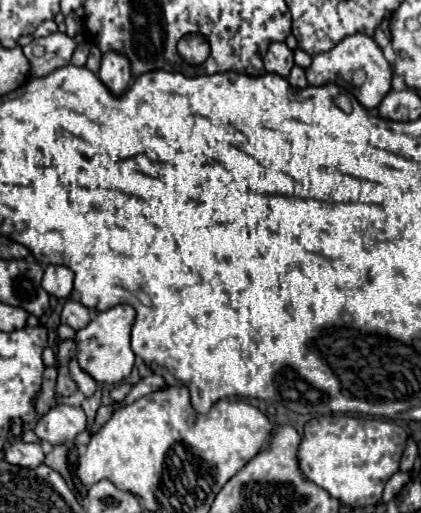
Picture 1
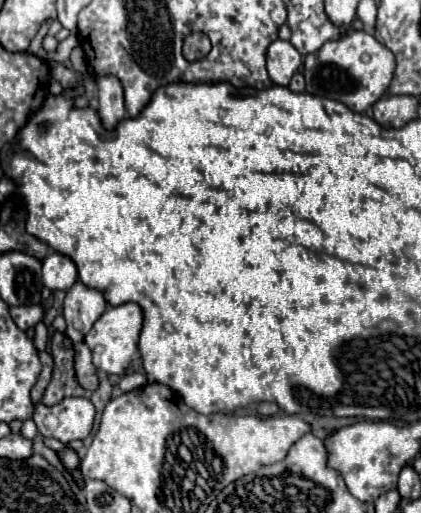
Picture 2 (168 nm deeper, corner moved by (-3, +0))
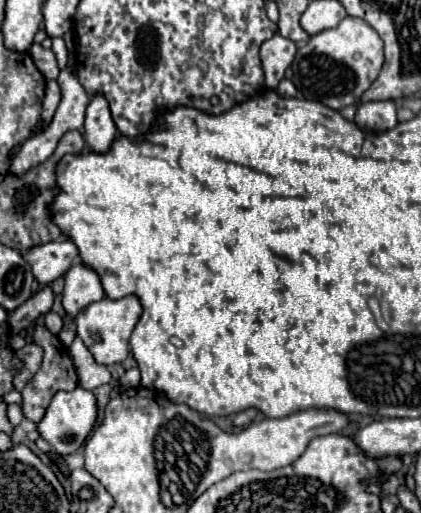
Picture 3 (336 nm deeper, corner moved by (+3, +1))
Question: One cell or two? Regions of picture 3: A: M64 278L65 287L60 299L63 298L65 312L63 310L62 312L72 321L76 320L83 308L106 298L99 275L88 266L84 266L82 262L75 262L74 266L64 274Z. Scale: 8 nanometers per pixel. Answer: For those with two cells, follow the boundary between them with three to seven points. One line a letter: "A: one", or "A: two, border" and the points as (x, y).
A: one

